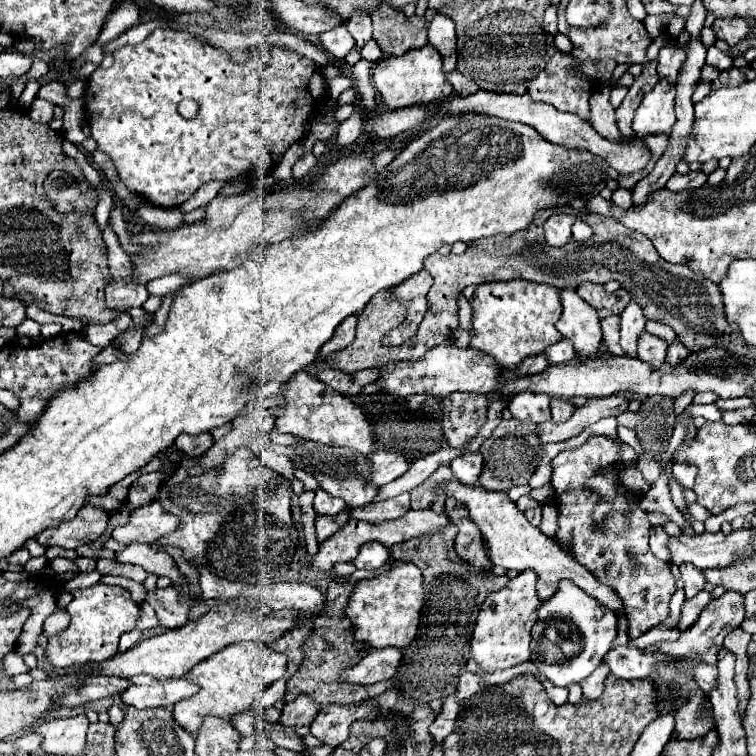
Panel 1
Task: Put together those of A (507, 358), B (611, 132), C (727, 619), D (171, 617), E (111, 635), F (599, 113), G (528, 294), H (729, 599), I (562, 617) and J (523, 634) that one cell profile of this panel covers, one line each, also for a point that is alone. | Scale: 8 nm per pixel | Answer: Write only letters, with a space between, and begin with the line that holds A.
A G
B F
C H
D
E
I
J

